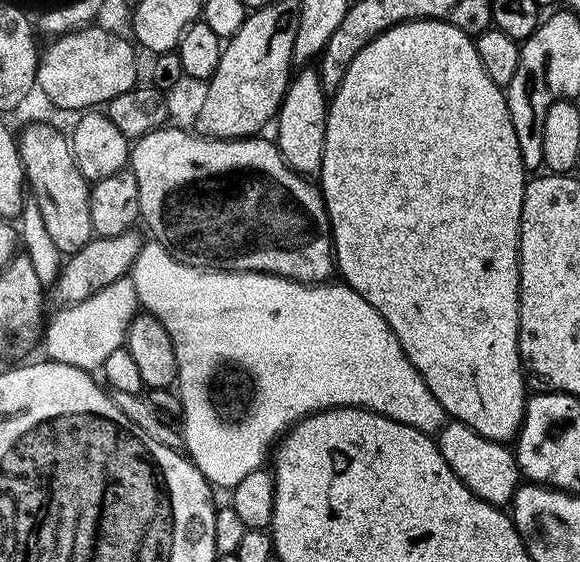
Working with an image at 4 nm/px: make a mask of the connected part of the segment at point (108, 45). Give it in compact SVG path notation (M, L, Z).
M87 27L65 33L43 48L38 62L37 88L58 109L90 111L105 106L107 101L135 88L138 65L134 62L135 46L106 29Z

